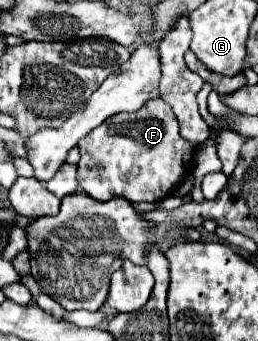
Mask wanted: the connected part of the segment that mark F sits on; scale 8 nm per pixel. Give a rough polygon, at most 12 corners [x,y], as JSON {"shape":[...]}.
{"shape":[[148,100],[78,144],[94,200],[154,202],[190,172],[172,108]]}

